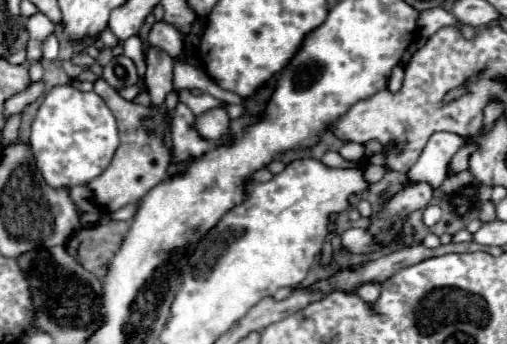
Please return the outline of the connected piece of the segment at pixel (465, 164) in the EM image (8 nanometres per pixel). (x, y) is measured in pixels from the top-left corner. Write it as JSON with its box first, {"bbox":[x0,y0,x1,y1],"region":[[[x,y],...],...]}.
{"bbox":[447,141,477,175],"region":[[[475,141],[465,143],[465,145],[453,155],[453,159],[449,161],[449,173],[447,173],[447,175],[457,175],[457,173],[467,171],[467,169],[469,169],[469,155],[471,155],[473,151],[477,151],[477,143],[475,143]]]}

